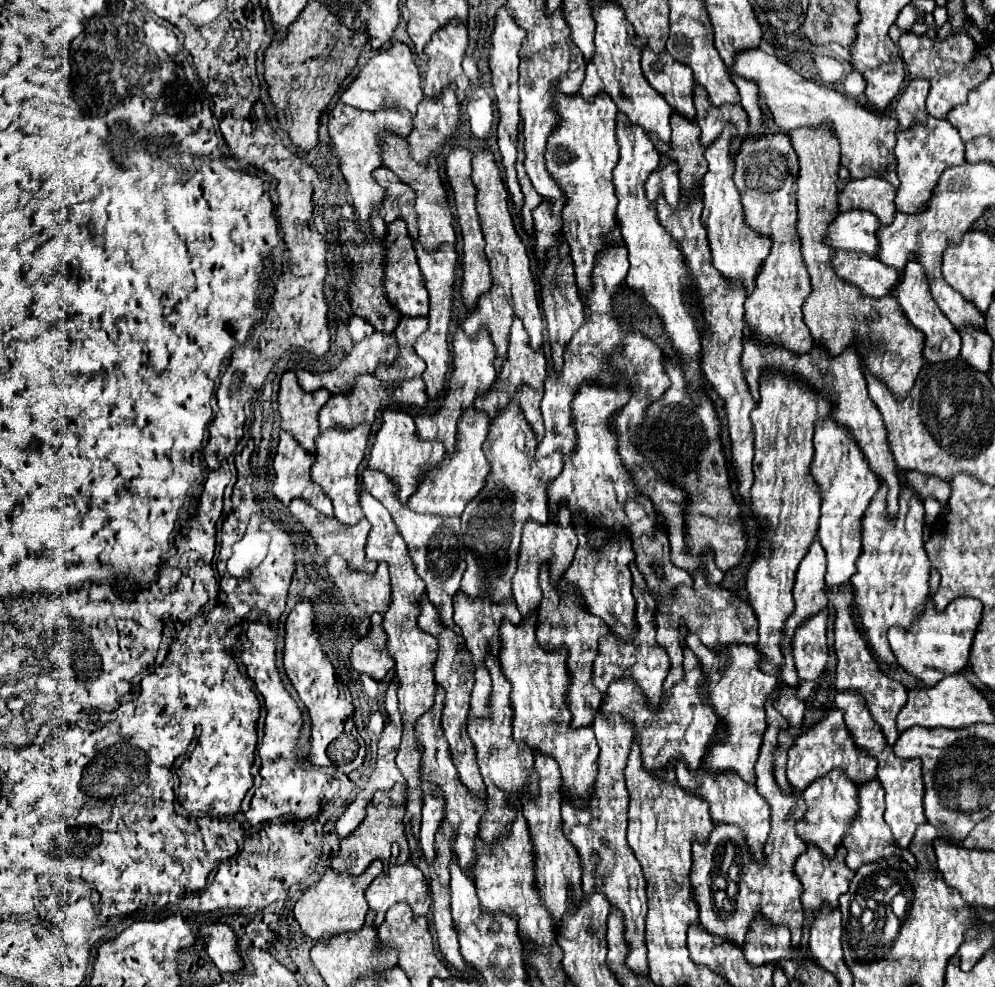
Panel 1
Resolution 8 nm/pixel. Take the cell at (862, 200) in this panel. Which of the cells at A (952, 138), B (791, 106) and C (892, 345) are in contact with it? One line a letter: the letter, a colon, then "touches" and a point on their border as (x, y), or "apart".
A: touches (894, 200)
B: touches (878, 177)
C: touches (837, 202)

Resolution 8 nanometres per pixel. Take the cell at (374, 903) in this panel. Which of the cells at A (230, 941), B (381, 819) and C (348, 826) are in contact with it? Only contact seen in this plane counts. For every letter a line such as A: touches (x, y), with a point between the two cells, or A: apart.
A: apart
B: touches (400, 863)
C: apart

